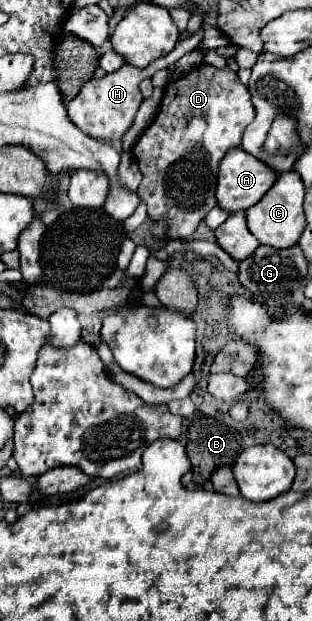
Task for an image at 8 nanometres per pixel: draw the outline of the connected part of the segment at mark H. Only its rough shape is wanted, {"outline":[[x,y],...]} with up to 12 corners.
{"outline":[[202,30],[146,68],[90,78],[66,104],[92,138],[120,140],[142,102],[138,84],[196,50]]}

